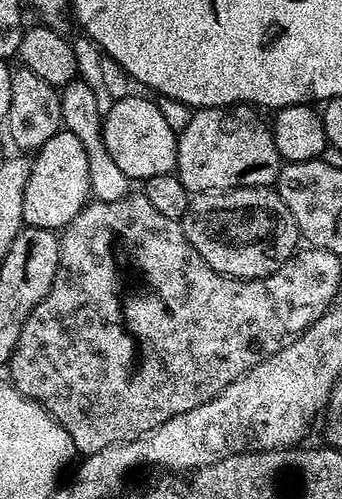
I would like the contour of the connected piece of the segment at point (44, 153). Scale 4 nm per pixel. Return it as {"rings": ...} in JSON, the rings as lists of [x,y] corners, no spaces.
{"rings":[[[61,129],[57,135],[50,137],[46,145],[42,145],[38,154],[32,159],[30,181],[26,181],[26,197],[22,197],[22,217],[30,227],[41,227],[56,231],[67,227],[68,222],[81,211],[90,199],[89,162],[82,142],[74,134]]]}

